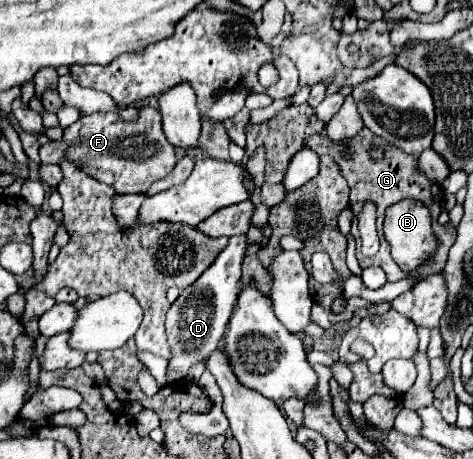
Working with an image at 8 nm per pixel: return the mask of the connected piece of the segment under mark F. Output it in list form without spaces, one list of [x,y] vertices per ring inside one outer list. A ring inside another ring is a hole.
[[[150,106],[140,108],[140,116],[132,122],[122,120],[114,112],[98,112],[76,120],[72,126],[64,128],[62,140],[40,146],[40,160],[44,164],[58,164],[62,156],[72,158],[76,166],[88,170],[94,178],[112,184],[118,194],[146,192],[154,182],[166,178],[178,160],[176,148],[162,132],[160,112]]]

